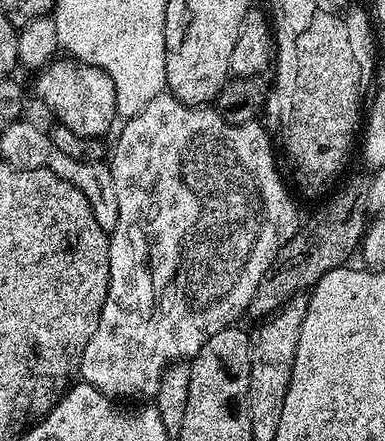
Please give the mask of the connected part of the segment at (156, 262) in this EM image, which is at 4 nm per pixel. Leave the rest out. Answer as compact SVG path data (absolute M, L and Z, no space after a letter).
M163 93L152 97L152 101L148 101L148 105L144 105L144 109L140 109L140 113L136 113L136 117L125 120L121 124L122 132L118 135L118 140L115 141L114 147L112 143L112 154L108 159L108 166L112 173L112 189L116 189L116 209L118 216L116 217L116 229L109 232L108 238L110 241L110 284L108 285L108 293L106 300L102 306L100 313L100 325L96 325L96 333L92 333L92 338L89 339L88 345L84 345L84 357L80 361L77 374L80 376L81 382L92 384L97 391L102 391L104 394L113 397L118 401L146 401L154 397L157 393L158 379L161 377L163 371L178 360L193 360L196 353L200 353L200 349L204 345L204 341L208 341L208 337L212 337L212 333L220 333L220 329L237 324L238 318L243 314L247 314L252 297L256 293L256 289L260 285L260 281L264 277L264 273L273 265L275 259L285 247L288 241L298 232L300 226L300 218L298 219L298 207L294 204L292 196L286 192L286 187L282 184L282 179L278 176L278 171L274 168L274 151L270 148L270 139L266 136L266 131L261 127L261 122L255 121L252 123L245 123L244 125L232 125L222 120L217 110L211 109L209 106L203 105L200 107L189 107L188 104L182 103L175 95Z

